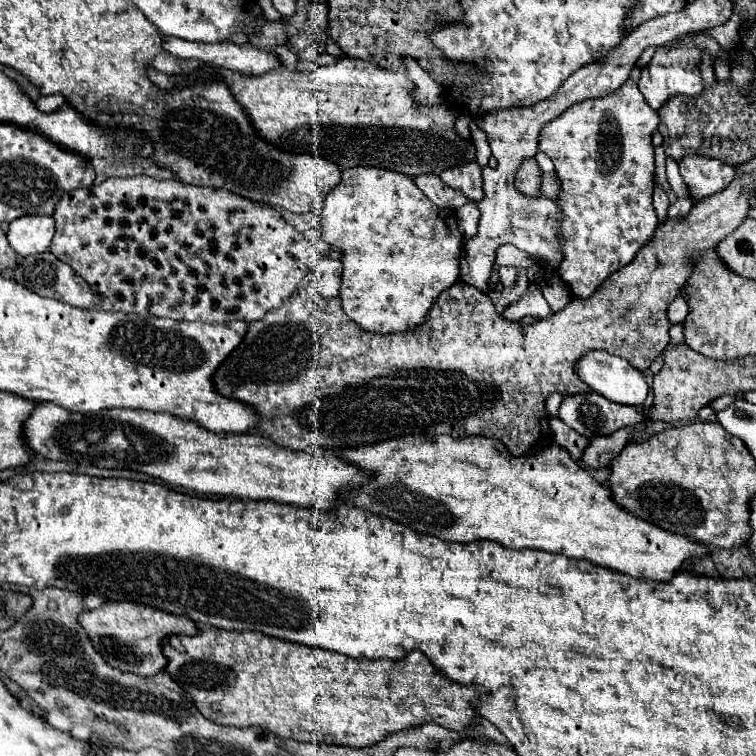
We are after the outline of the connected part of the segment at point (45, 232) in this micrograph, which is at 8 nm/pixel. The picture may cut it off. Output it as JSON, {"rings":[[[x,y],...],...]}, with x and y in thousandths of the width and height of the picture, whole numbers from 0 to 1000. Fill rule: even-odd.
{"rings":[[[34,284],[13,295],[11,319],[19,332],[24,332],[24,337],[34,340],[61,332],[66,327],[71,306],[71,287]]]}

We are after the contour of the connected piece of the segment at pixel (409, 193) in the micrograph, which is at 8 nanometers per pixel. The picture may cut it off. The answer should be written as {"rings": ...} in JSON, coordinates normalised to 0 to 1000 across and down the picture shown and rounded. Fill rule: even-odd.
{"rings":[[[500,221],[458,224],[452,229],[452,239],[447,242],[447,247],[442,247],[431,258],[429,276],[423,284],[426,316],[434,324],[450,329],[452,335],[450,398],[455,414],[466,425],[471,425],[479,435],[495,440],[545,438],[550,430],[558,430],[577,393],[585,385],[595,382],[608,366],[608,335],[614,316],[606,306],[601,282],[603,282],[601,276],[577,274],[540,231]],[[479,247],[511,247],[511,250],[500,250],[505,255],[492,255],[492,250],[489,255],[487,253],[479,255]]]}

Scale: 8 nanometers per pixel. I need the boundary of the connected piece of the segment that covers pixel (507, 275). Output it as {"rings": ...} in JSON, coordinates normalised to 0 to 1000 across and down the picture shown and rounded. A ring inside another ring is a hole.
{"rings":[[[661,353],[659,356],[659,364],[661,364],[661,372],[664,372],[667,380],[677,380],[683,374],[685,356],[683,353]]]}

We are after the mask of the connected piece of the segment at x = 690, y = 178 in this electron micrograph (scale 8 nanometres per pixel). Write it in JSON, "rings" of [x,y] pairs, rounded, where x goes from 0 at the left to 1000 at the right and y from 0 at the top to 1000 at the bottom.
{"rings":[[[910,205],[899,213],[899,231],[910,245],[913,261],[926,266],[958,250],[971,237],[974,224],[939,208]]]}

